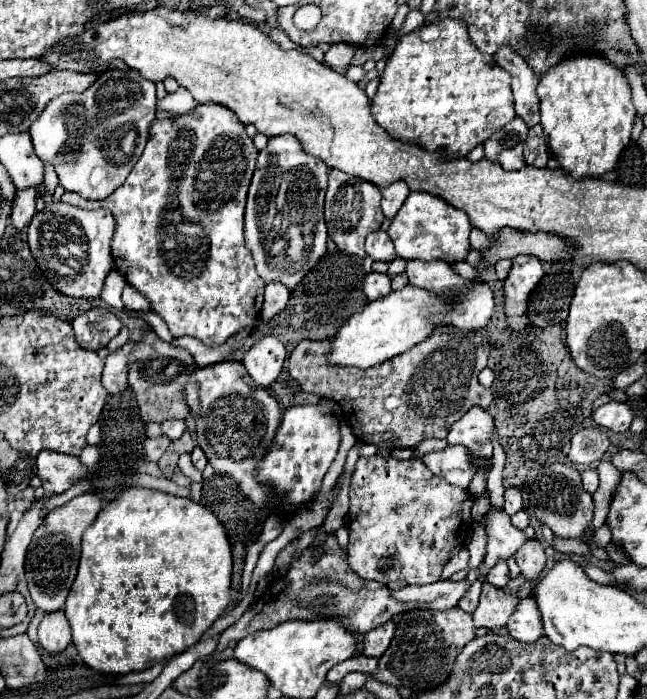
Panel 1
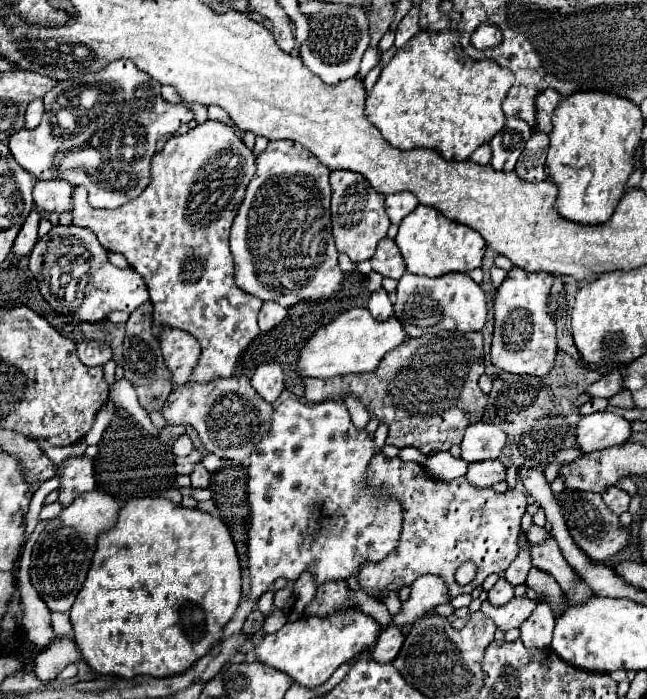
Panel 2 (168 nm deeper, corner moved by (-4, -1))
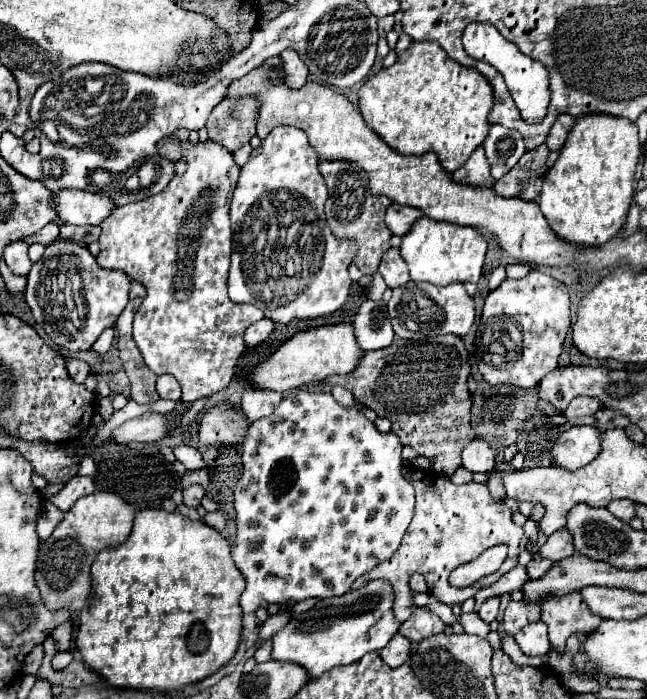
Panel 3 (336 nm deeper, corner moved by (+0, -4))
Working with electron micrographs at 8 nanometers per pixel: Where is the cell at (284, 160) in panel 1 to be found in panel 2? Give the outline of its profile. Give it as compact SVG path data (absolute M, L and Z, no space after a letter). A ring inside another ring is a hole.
M289 139L269 141L267 149L257 157L257 171L231 227L237 285L263 301L277 301L283 307L303 299L329 299L343 279L331 235L329 203L329 169L301 143ZM273 261L281 261L283 267L273 267Z

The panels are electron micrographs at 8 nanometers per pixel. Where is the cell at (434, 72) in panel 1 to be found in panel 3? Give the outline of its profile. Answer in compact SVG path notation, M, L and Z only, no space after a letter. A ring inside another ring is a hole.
M413 42L409 48L409 58L405 62L395 62L389 68L381 68L377 74L367 78L367 82L359 90L359 110L369 128L373 128L385 144L389 144L399 154L425 154L435 152L439 164L443 164L445 172L455 172L461 168L471 152L483 144L489 122L487 114L493 108L493 90L491 84L475 72L473 68L465 68L451 60L447 52L437 42Z

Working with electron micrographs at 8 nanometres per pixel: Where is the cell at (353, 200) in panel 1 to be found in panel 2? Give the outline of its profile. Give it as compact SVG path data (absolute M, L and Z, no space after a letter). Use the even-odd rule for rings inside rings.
M331 171L331 189L333 237L339 253L347 253L355 265L361 261L369 261L375 253L375 245L387 235L387 227L391 225L385 213L385 195L377 193L363 175L353 171Z

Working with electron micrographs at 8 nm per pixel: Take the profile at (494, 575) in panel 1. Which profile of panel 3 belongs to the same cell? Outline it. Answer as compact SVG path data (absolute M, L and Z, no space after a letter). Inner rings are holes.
M493 596L493 598L489 598L487 602L483 602L483 606L479 608L479 618L483 620L483 622L487 622L487 624L491 624L495 618L497 618L497 614L499 614L499 602L501 602L501 598L499 596Z

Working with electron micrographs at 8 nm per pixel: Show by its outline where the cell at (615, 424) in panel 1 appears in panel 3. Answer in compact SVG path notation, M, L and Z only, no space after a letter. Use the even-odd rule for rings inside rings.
M573 426L567 432L559 434L551 446L551 462L553 466L565 470L577 470L587 466L597 458L601 450L601 432L593 426Z

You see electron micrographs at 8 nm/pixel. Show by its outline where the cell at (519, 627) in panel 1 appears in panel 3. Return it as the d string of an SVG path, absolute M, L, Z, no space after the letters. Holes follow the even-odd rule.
M533 622L521 628L521 632L515 634L515 640L523 654L527 656L545 656L551 650L549 638L547 638L547 628L543 622Z

